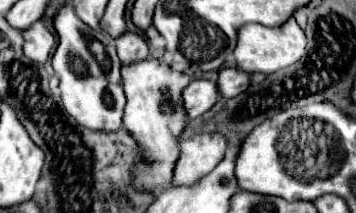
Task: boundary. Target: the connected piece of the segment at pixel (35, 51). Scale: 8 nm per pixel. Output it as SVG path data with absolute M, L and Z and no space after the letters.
M36 21L22 35L24 35L24 47L22 47L24 55L36 63L46 63L54 47L54 33L46 29L42 21Z

